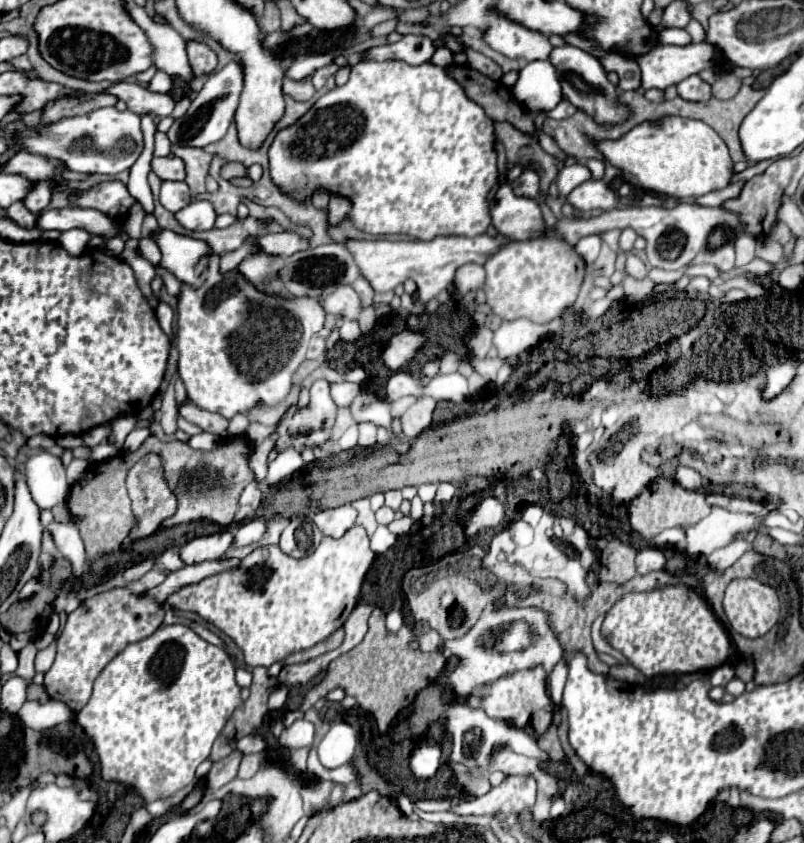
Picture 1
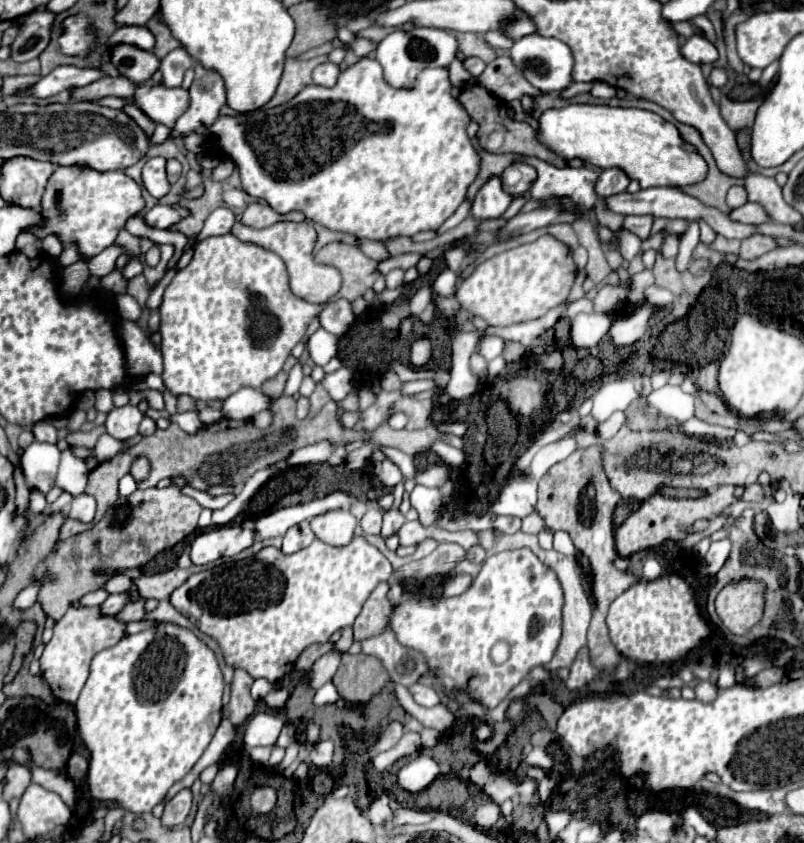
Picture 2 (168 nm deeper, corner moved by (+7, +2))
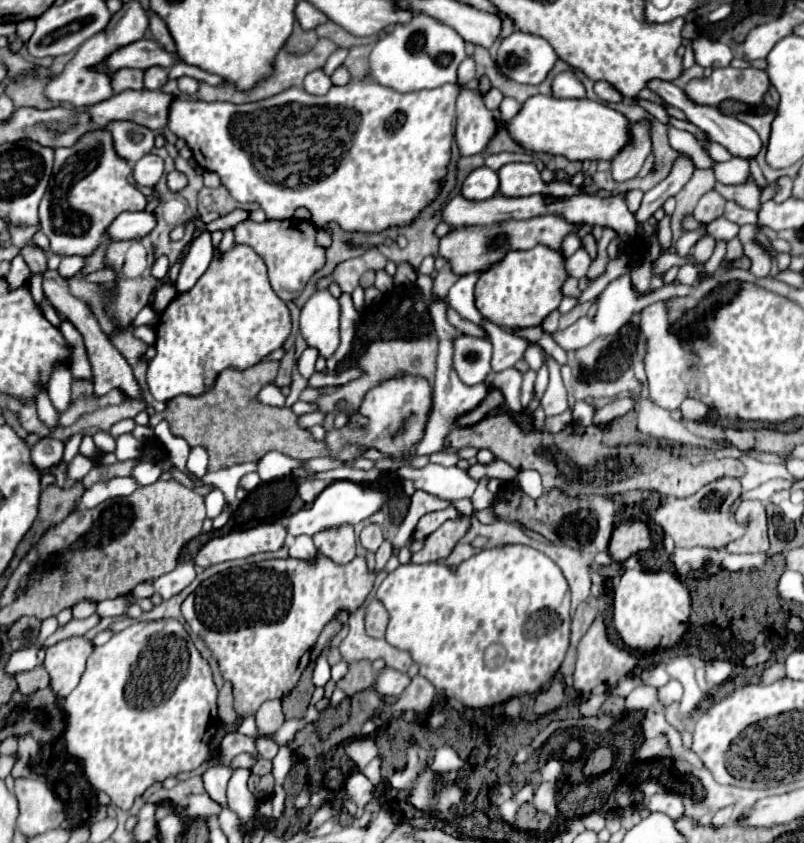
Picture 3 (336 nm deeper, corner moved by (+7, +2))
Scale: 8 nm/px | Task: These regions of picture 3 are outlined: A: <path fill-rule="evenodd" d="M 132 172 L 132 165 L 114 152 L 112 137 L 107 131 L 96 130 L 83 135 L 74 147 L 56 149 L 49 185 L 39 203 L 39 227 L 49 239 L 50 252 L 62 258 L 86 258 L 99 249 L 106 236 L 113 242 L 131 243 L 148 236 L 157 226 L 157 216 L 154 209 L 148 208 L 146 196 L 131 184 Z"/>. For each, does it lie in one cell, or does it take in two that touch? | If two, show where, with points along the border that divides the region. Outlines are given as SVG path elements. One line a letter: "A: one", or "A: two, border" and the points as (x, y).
A: two, border (148, 208), (122, 212), (107, 227), (108, 235)

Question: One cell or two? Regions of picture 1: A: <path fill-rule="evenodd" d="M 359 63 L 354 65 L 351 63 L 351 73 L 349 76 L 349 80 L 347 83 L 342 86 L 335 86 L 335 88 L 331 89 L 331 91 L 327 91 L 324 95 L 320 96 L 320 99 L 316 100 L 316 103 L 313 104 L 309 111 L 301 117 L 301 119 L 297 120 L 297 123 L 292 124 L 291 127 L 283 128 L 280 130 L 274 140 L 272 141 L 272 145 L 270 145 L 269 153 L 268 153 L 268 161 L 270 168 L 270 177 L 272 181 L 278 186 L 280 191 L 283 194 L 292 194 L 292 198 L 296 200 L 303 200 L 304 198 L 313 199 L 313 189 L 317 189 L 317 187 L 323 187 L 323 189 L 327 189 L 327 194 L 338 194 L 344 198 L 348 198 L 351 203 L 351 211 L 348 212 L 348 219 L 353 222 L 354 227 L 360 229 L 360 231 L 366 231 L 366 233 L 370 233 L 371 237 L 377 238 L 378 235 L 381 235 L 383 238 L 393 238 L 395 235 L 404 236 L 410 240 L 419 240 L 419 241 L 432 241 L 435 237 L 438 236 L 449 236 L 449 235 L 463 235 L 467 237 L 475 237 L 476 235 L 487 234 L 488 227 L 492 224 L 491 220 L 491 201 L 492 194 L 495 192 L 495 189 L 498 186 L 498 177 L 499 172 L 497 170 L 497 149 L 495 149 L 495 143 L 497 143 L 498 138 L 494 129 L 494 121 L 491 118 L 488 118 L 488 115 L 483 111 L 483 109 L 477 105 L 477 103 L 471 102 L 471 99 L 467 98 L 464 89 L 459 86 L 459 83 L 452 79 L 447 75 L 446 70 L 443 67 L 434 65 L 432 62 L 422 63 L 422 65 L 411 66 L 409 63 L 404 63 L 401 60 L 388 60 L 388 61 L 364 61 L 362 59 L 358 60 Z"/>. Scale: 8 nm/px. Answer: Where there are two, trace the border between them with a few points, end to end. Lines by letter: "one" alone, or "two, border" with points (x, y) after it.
A: one

